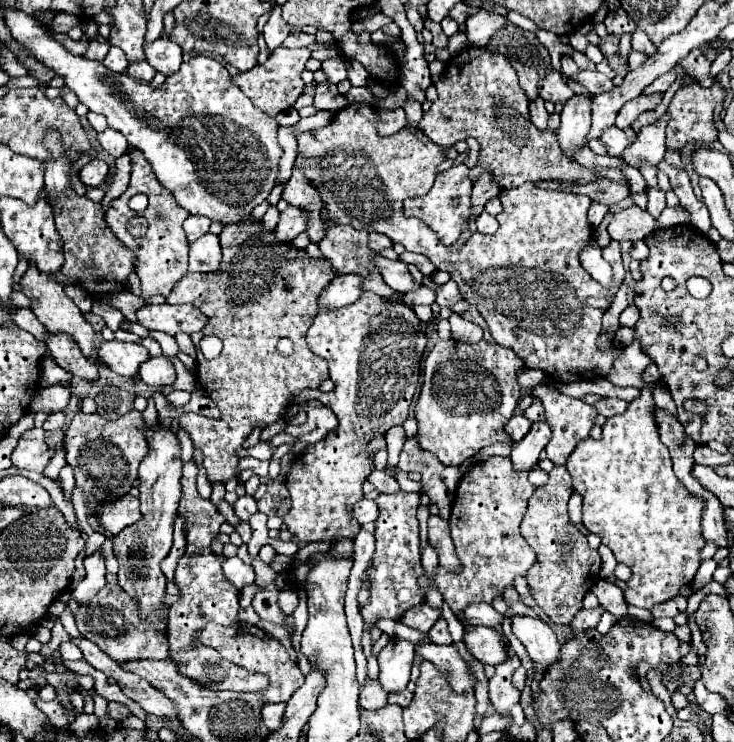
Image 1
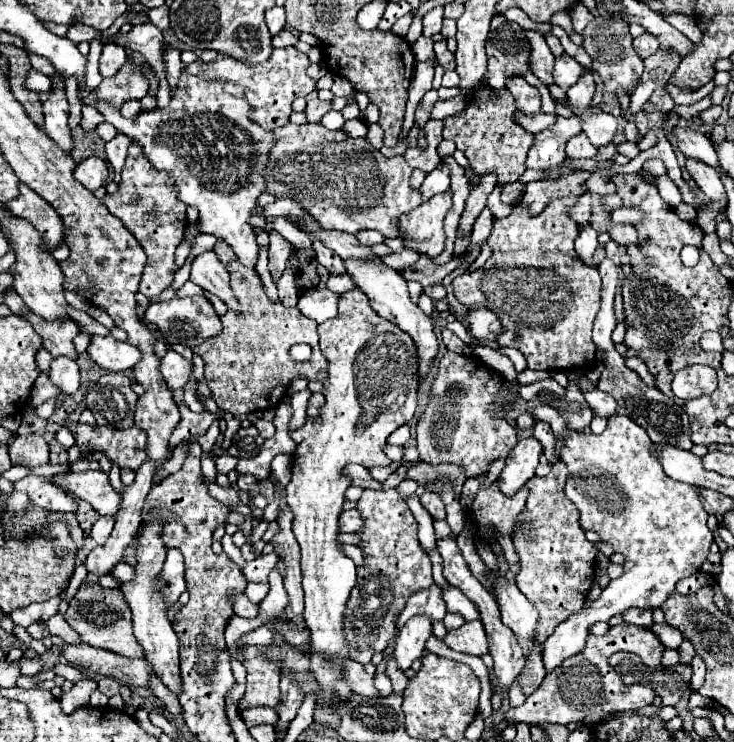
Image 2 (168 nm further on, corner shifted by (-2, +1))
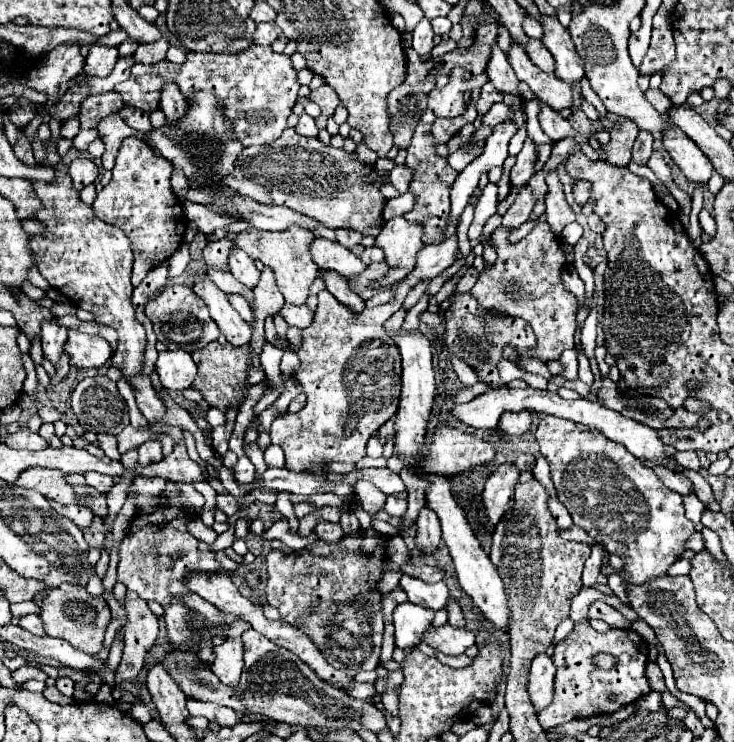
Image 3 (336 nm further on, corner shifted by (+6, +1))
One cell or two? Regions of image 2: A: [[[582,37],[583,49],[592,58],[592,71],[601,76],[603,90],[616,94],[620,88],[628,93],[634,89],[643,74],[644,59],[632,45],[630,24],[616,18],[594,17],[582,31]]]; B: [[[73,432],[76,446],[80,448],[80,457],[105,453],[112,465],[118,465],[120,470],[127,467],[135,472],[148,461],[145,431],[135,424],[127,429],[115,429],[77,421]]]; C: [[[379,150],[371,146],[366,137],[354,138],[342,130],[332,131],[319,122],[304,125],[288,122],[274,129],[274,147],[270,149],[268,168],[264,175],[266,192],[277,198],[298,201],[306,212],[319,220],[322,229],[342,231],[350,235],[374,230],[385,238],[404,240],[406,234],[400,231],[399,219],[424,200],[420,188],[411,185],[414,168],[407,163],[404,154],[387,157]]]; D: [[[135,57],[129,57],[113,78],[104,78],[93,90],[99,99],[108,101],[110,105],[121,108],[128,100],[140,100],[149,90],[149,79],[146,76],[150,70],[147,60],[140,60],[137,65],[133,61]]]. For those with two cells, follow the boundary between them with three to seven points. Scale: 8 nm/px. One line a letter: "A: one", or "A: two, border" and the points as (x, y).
A: one
B: one
C: one
D: one

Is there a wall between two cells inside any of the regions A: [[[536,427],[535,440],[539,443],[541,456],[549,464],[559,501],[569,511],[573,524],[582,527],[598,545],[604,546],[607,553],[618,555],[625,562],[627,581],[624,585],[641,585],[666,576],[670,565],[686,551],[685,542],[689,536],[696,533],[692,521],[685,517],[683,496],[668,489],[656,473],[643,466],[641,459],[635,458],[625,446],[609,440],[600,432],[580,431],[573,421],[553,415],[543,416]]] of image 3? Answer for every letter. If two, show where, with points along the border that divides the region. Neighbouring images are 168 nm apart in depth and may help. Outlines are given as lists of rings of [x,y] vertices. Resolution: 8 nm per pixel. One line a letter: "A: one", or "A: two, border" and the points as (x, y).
A: one

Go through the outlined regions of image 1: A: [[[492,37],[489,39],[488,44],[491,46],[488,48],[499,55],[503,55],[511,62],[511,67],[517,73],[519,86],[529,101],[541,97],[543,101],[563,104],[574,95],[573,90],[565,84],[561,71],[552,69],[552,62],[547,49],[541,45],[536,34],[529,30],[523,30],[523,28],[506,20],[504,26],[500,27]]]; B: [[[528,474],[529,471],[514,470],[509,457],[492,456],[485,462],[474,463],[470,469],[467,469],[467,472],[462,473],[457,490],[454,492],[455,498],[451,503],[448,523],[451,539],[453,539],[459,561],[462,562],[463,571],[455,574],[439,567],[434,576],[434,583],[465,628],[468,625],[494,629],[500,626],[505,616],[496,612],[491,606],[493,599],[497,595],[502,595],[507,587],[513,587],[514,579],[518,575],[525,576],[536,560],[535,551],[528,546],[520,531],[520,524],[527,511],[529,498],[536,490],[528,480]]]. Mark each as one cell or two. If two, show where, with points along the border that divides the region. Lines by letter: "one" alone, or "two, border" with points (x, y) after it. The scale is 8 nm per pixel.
A: two, border (551, 69), (538, 81), (537, 90), (539, 96)
B: two, border (490, 603), (484, 601), (471, 603), (461, 614), (468, 624)

